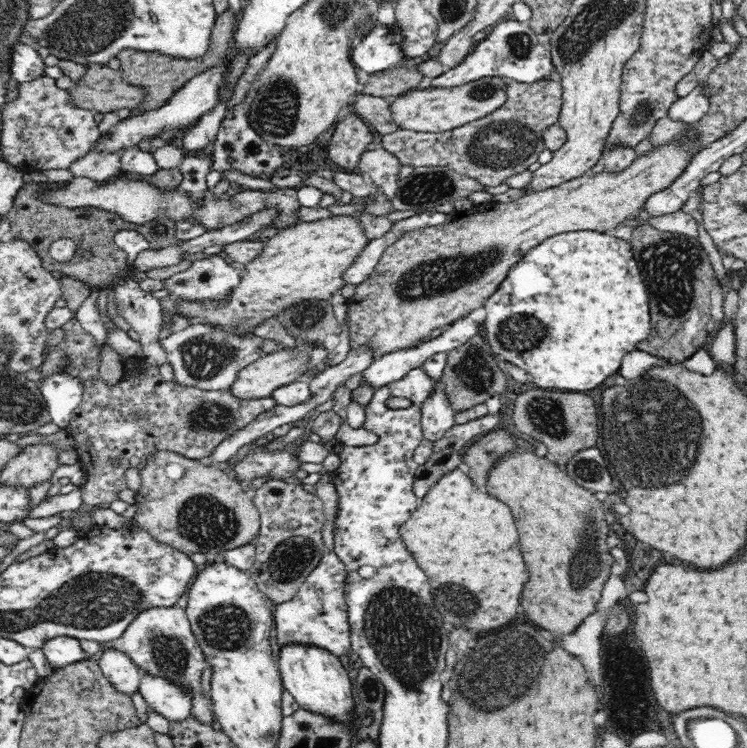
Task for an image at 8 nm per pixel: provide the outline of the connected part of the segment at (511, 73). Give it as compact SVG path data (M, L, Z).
M501 20L500 24L492 28L490 34L475 43L474 48L467 53L459 65L433 78L430 87L450 88L486 76L499 76L528 84L537 80L556 78L551 53L546 52L536 36L536 32L530 29L529 22Z

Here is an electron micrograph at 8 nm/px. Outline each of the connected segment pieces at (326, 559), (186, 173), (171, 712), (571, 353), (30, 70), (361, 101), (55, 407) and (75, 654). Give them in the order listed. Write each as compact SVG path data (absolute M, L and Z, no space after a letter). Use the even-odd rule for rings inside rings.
M325 550L322 560L310 572L294 598L275 604L276 640L280 648L290 643L298 643L318 646L337 657L352 653L344 594L346 575L346 567L337 554Z
M206 150L188 152L179 166L183 178L177 189L185 190L193 202L202 202L204 192L207 190L206 176L211 171L212 156L206 154L208 154Z
M141 671L140 694L150 709L168 721L182 722L192 715L192 695L182 685L164 677L156 677Z
M578 230L575 232L561 233L548 238L545 242L538 244L534 249L528 250L522 260L512 265L506 278L501 282L501 286L486 300L484 307L486 318L483 322L486 330L486 342L491 348L490 352L497 362L504 361L514 364L528 374L534 376L534 382L540 388L558 388L558 390L572 390L572 393L583 392L600 386L608 376L616 374L620 368L620 362L624 354L636 348L636 344L651 335L650 332L650 312L648 312L648 296L644 290L643 280L636 268L637 260L634 260L632 245L626 240L620 240L610 234L594 232L592 230Z
M21 42L11 46L10 72L11 77L18 82L28 82L44 75L44 61L36 51L35 46Z
M361 90L353 102L353 113L361 117L371 128L380 134L397 131L399 126L393 122L390 112L391 98L375 97L364 94Z
M63 372L42 378L40 389L46 399L51 422L65 429L71 423L73 410L82 400L82 382L78 377Z
M68 636L49 638L41 649L53 668L52 672L73 662L89 659L90 656L82 650L78 639Z

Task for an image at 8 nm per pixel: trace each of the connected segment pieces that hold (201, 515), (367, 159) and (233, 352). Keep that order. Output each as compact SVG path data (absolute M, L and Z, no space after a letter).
M156 451L140 466L140 489L135 492L136 512L133 524L138 524L156 541L166 543L184 554L200 552L211 557L216 552L232 550L256 540L259 535L260 515L253 499L248 498L246 484L230 478L225 470L201 464L174 451Z
M384 148L366 149L360 157L356 171L370 182L382 188L387 200L395 195L400 170L400 161Z
M195 322L182 331L173 332L160 340L166 349L167 362L172 365L174 379L184 386L192 386L202 390L226 390L236 380L242 368L262 358L262 338L254 333L234 335L210 324Z

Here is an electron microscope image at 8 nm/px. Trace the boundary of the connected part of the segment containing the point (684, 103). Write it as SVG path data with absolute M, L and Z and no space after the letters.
M700 82L690 94L676 99L668 109L667 117L690 125L697 123L707 113L710 106L708 97L701 90L704 84Z

